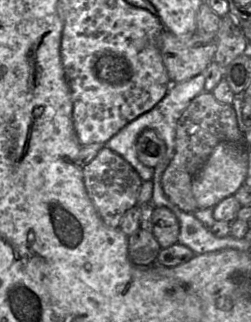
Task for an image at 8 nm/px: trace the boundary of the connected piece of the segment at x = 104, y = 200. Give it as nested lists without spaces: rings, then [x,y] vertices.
[[[105,146],[83,167],[85,192],[100,218],[111,228],[119,228],[124,214],[137,205],[142,183],[137,171],[126,160]]]

